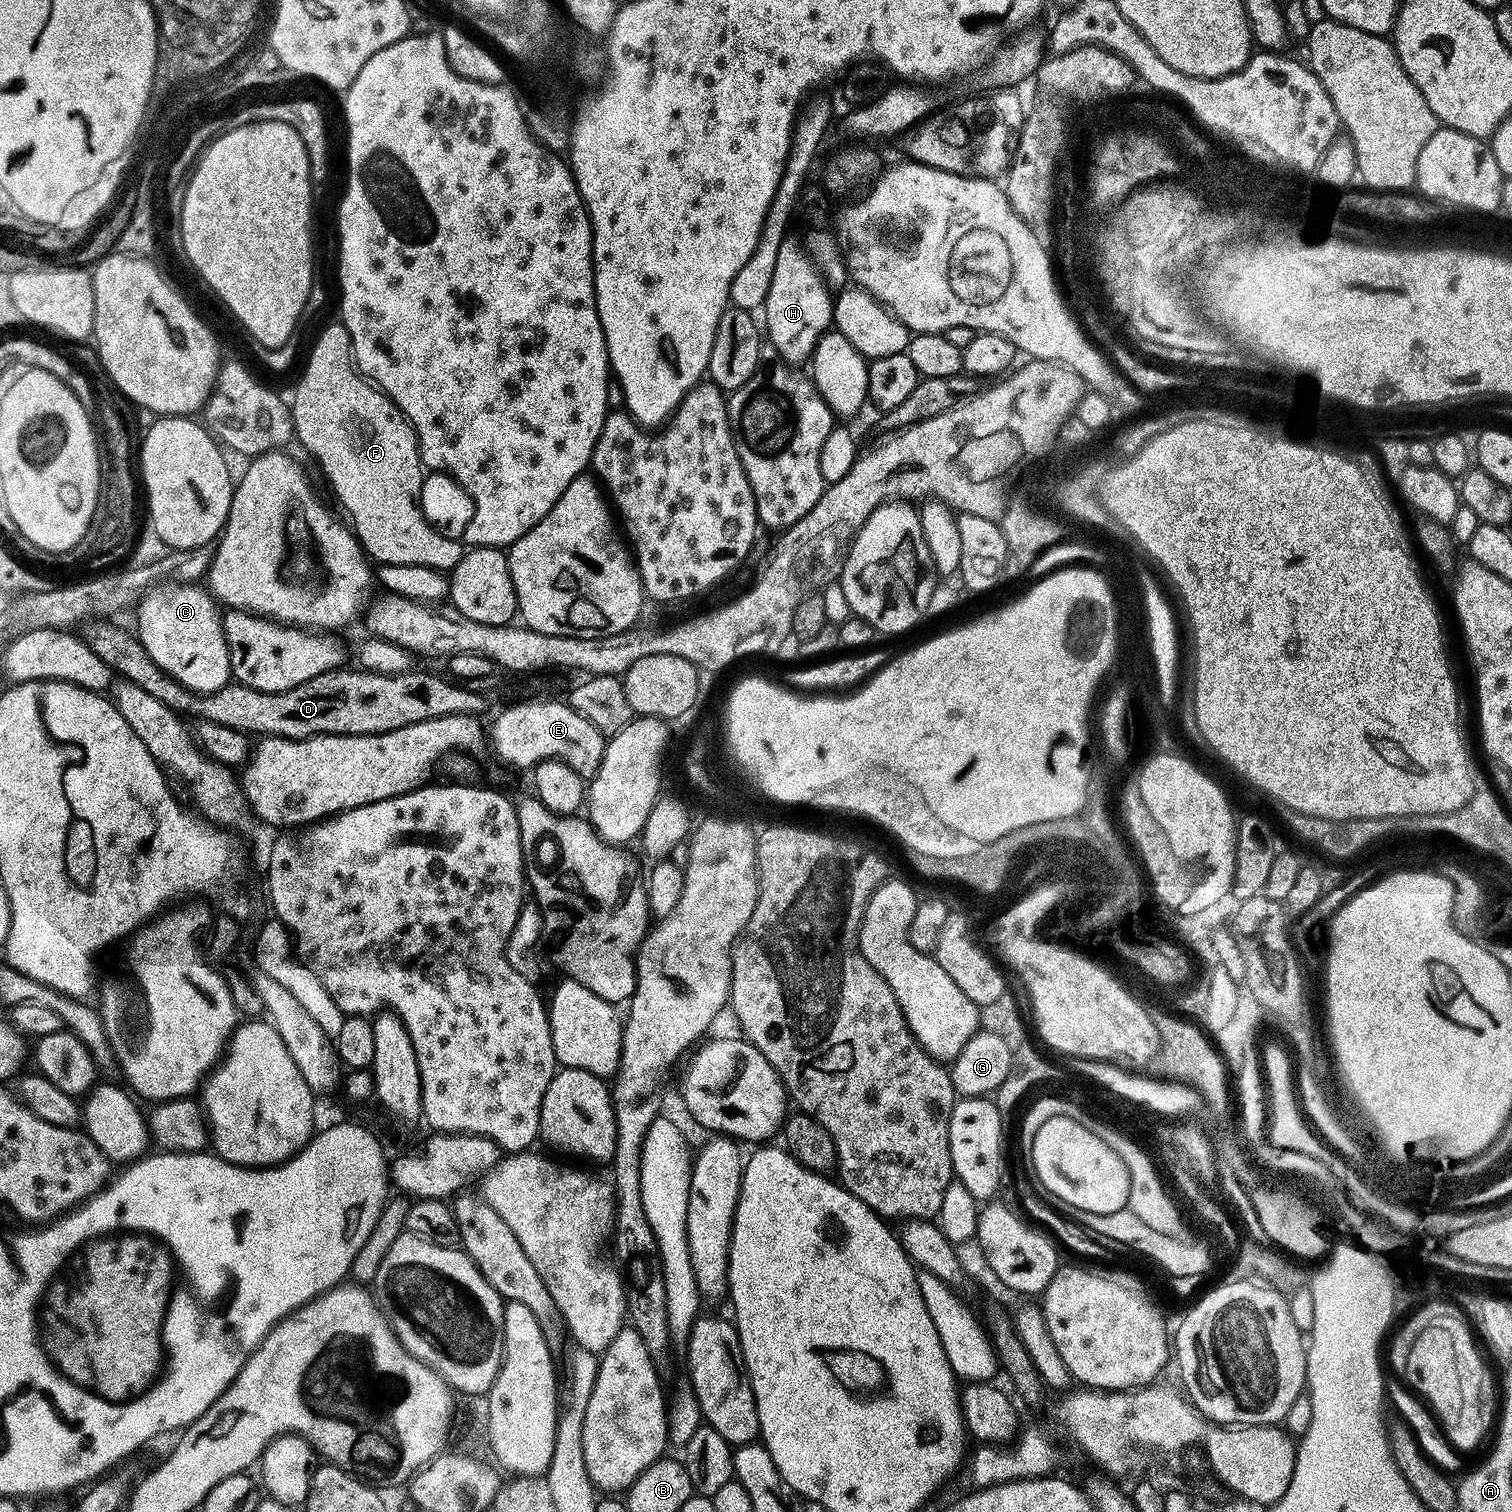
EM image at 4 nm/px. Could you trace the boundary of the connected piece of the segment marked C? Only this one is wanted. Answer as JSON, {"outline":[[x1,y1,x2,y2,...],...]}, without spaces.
{"outline":[[164,586,148,592,134,613,135,631,146,654,179,684,203,694,222,690,232,680,222,612,211,592,200,586]]}

